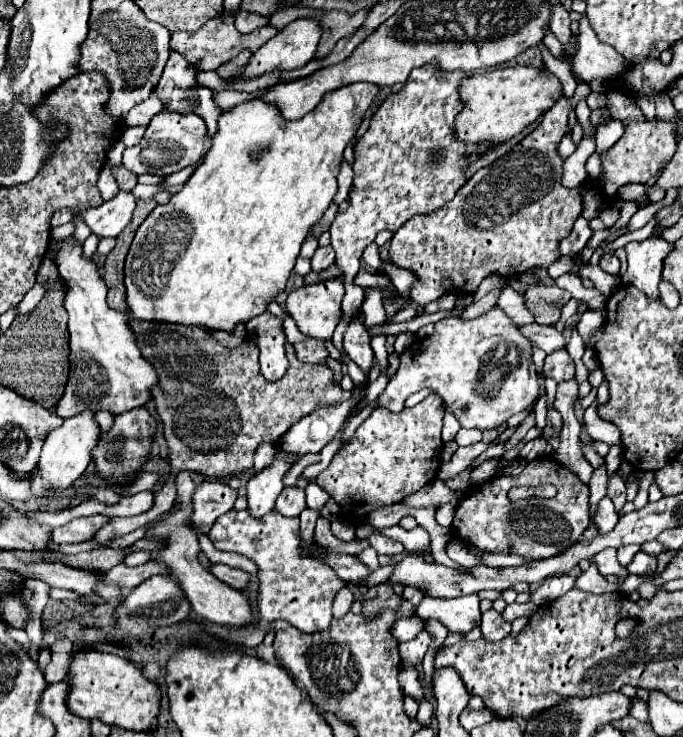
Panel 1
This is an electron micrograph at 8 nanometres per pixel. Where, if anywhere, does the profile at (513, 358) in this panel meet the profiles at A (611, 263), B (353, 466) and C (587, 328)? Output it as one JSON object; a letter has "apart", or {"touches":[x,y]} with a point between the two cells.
{"A":"apart","B":{"touches":[391,411]},"C":"apart"}

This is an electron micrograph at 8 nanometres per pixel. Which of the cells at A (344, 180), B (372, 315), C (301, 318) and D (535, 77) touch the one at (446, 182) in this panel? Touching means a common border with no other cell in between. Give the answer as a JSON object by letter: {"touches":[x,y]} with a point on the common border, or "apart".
{"A":{"touches":[352,180]},"B":{"touches":[363,300]},"C":{"touches":[340,307]},"D":{"touches":[457,115]}}

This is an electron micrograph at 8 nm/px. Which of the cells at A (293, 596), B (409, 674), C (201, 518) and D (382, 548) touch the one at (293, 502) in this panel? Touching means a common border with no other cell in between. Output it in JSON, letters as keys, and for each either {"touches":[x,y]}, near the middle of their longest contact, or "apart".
{"A":{"touches":[285,515]},"B":"apart","C":"apart","D":"apart"}

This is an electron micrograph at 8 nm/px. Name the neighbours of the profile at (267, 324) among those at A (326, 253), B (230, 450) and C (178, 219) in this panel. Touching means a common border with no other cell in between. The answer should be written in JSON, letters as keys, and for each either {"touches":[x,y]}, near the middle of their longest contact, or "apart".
{"A":"apart","B":{"touches":[259,363]},"C":{"touches":[256,316]}}

